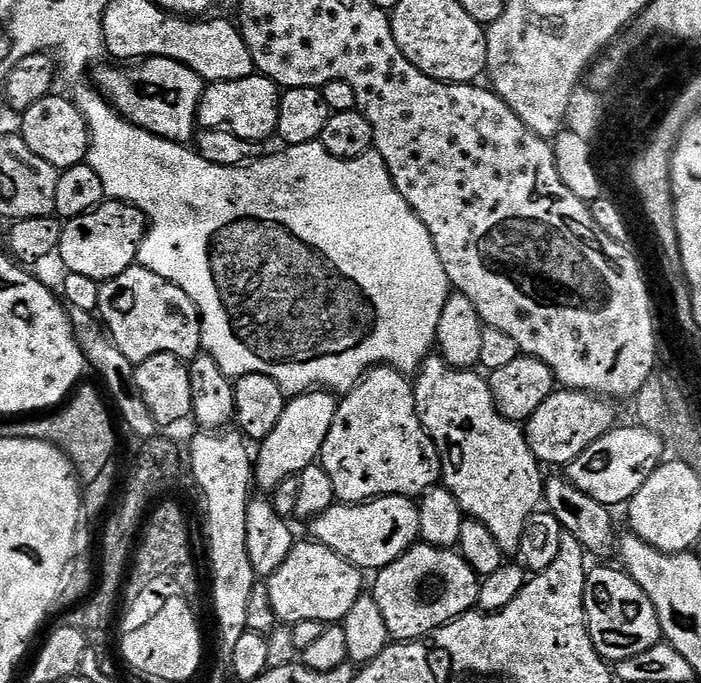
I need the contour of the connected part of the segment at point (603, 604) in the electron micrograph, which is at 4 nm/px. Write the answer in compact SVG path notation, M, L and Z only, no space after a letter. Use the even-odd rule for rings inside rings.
M592 568L584 591L584 613L594 650L603 660L615 662L634 658L642 650L650 650L661 643L662 633L658 614L646 594L628 576L616 568ZM617 568L617 569L616 569Z

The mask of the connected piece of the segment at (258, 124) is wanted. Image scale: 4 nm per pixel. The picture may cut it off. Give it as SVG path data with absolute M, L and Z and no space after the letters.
M253 74L234 82L209 83L204 89L198 114L199 127L221 128L230 134L238 134L238 138L253 142L264 142L264 139L275 133L278 126L278 106L282 92L270 78Z

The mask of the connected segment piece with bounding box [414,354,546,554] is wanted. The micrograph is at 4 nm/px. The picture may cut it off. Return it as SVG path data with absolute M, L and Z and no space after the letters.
M439 354L429 355L420 365L415 377L417 380L414 380L416 409L426 434L436 443L443 487L454 494L465 517L482 522L506 554L516 554L520 550L526 522L541 507L546 476L540 473L542 465L530 450L523 427L515 420L507 420L498 411L487 379L479 374L476 370L450 366Z

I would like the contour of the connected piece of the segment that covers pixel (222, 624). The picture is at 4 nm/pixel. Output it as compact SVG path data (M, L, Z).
M200 430L197 433L192 445L186 448L186 460L192 463L192 476L204 499L204 532L208 535L208 556L212 559L212 608L216 611L216 624L220 627L224 652L230 654L238 638L249 631L248 607L252 604L252 587L258 584L258 577L252 573L250 566L250 554L246 554L246 514L250 499L248 484L250 488L254 480L254 460L250 452L248 456L249 445L239 431Z

